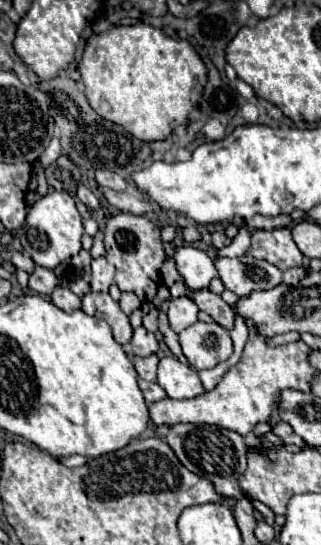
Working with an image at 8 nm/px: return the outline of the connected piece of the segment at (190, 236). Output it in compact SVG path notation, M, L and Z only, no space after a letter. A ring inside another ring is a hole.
M179 216L177 220L175 220L175 224L181 228L181 234L183 234L183 240L185 242L189 242L189 244L195 244L195 242L199 242L201 240L201 232L187 220L187 218L183 218L183 216Z

